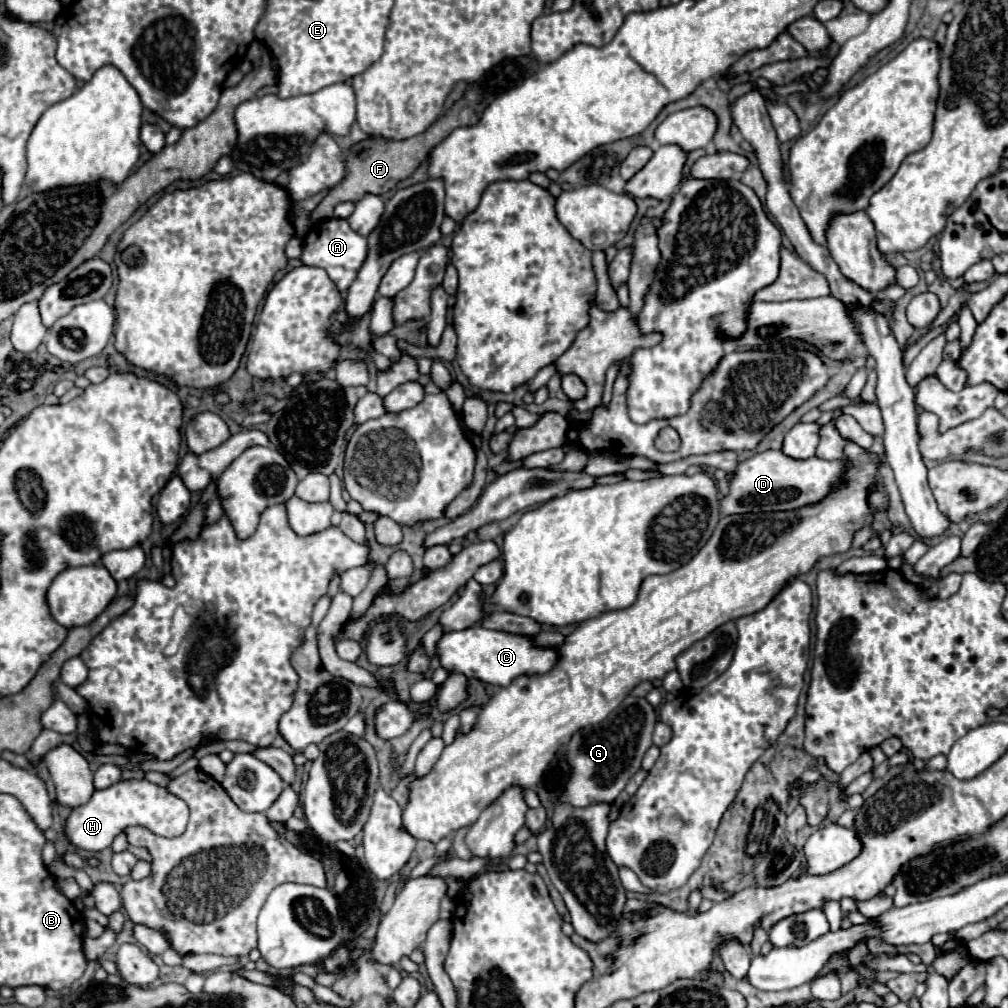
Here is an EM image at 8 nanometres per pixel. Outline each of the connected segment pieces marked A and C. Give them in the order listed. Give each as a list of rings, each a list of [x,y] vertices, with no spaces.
[[[325,219],[325,223],[313,223],[307,237],[301,261],[309,267],[321,267],[327,271],[331,281],[337,285],[339,291],[347,291],[353,283],[359,267],[367,257],[367,239],[357,235],[345,219]]]
[[[479,625],[463,629],[463,631],[453,631],[453,633],[443,633],[441,641],[437,643],[437,655],[441,659],[441,665],[453,673],[459,671],[467,675],[469,679],[481,679],[489,685],[505,687],[513,679],[527,675],[541,675],[551,671],[557,661],[559,661],[559,651],[557,647],[541,647],[533,645],[533,637],[525,635],[509,635],[505,631],[491,631],[483,629]]]

